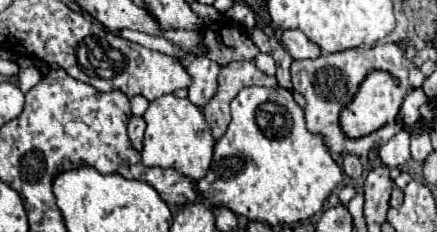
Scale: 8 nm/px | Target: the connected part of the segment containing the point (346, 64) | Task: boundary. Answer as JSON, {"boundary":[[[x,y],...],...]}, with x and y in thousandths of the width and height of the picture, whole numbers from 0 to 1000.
{"boundary":[[[860,190],[851,207],[805,207],[805,216],[787,216],[787,224],[769,224],[769,233],[728,241],[719,259],[673,259],[668,267],[668,362],[673,362],[673,388],[700,422],[696,483],[700,483],[705,560],[741,595],[741,621],[760,672],[783,672],[783,664],[838,672],[856,629],[874,629],[879,612],[888,612],[902,578],[911,578],[920,560],[920,543],[911,526],[888,526],[870,560],[810,603],[783,569],[773,509],[778,509],[783,466],[819,397],[828,345],[856,302],[892,310],[929,388],[938,388],[934,276],[938,276],[938,259],[929,250],[924,216],[911,190]]]}

